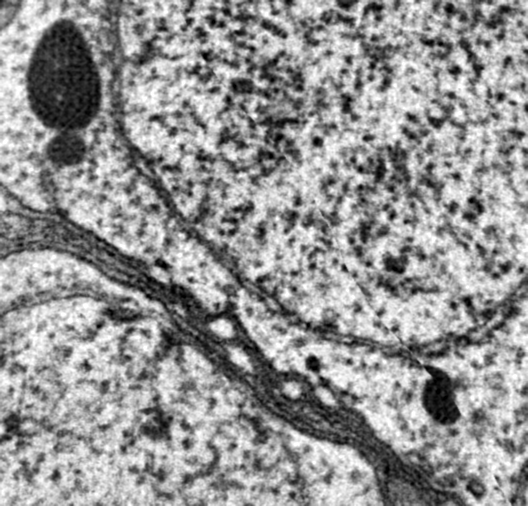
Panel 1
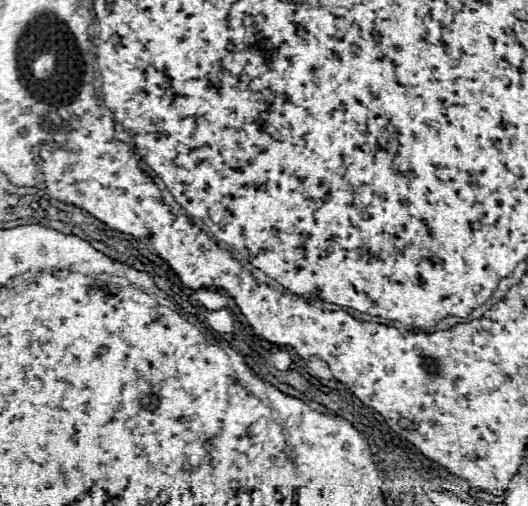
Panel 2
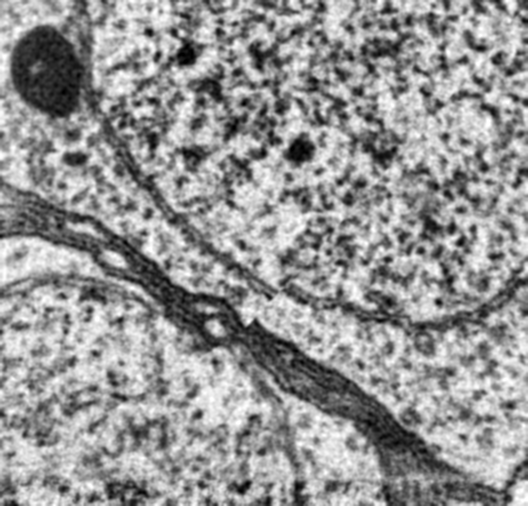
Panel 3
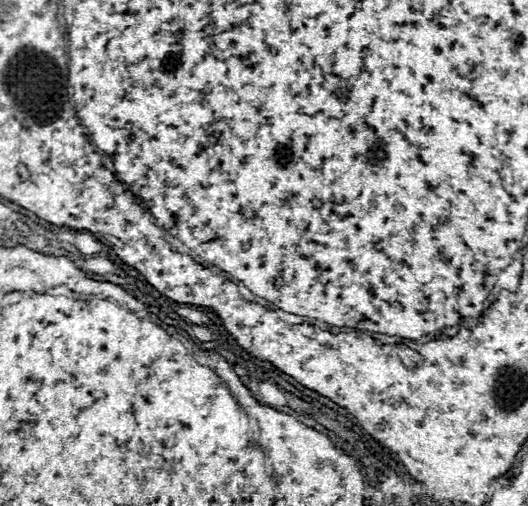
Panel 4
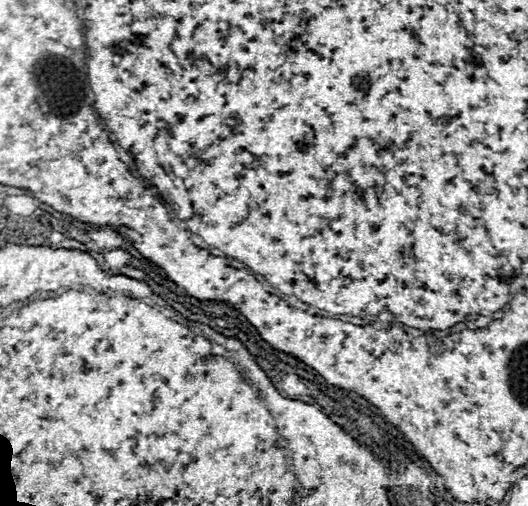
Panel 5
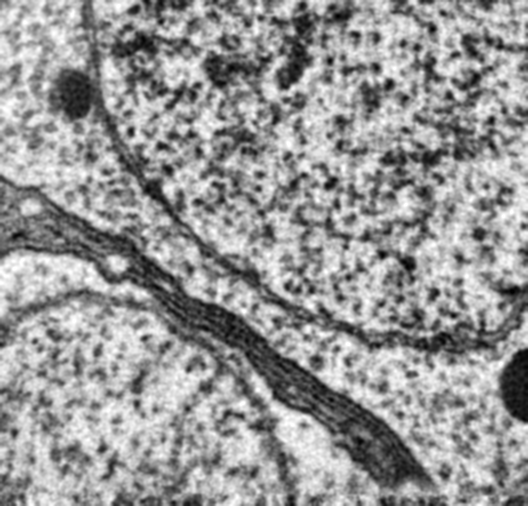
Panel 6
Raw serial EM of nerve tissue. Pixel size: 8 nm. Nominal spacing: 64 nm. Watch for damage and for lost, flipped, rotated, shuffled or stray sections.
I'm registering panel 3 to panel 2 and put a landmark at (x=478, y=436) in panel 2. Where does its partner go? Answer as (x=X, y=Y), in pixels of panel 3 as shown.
(x=483, y=431)

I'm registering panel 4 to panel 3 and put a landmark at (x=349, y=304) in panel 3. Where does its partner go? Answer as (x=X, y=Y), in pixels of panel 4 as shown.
(x=326, y=317)

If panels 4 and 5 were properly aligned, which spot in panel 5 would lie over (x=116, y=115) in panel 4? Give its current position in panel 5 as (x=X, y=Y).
(x=136, y=108)

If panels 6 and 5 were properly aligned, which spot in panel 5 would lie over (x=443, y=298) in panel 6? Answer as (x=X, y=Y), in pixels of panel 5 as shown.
(x=440, y=285)

